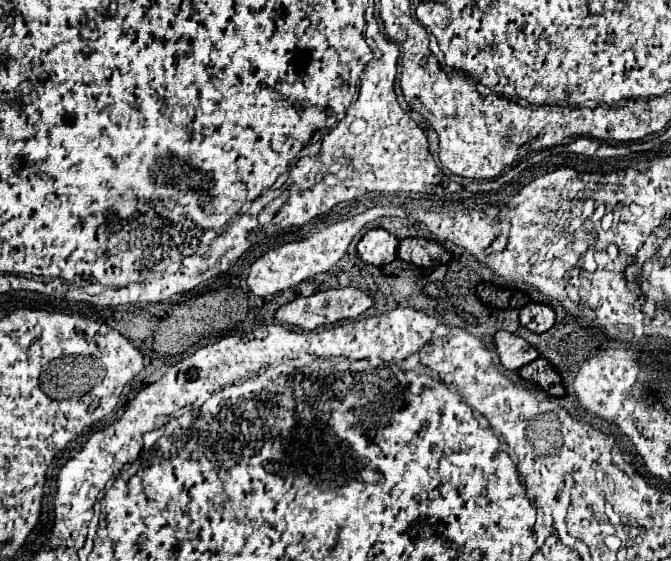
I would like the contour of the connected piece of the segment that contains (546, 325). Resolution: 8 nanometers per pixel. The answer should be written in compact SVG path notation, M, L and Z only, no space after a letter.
M528 303L526 307L522 307L520 311L520 321L526 329L534 331L534 333L544 333L554 325L556 313L552 307L544 305L544 303Z

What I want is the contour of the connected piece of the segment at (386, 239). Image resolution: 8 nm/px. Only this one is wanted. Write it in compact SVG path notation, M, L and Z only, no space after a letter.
M372 229L358 243L358 255L370 265L388 265L398 255L398 239L384 229Z

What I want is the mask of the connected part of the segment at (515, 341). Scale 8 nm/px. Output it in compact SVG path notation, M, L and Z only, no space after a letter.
M498 331L494 337L500 361L506 369L520 369L528 365L530 361L538 359L540 353L536 347L526 343L522 337L508 333L508 331Z

